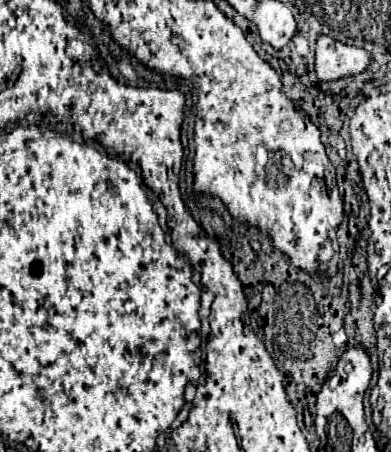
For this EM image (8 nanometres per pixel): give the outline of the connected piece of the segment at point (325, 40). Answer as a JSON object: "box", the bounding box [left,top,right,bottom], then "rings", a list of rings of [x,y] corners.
{"box":[316,35,372,81],"rings":[[[320,35],[316,41],[316,75],[322,81],[336,81],[342,77],[360,75],[370,65],[372,55],[366,49],[350,47],[334,41],[328,35]]]}

